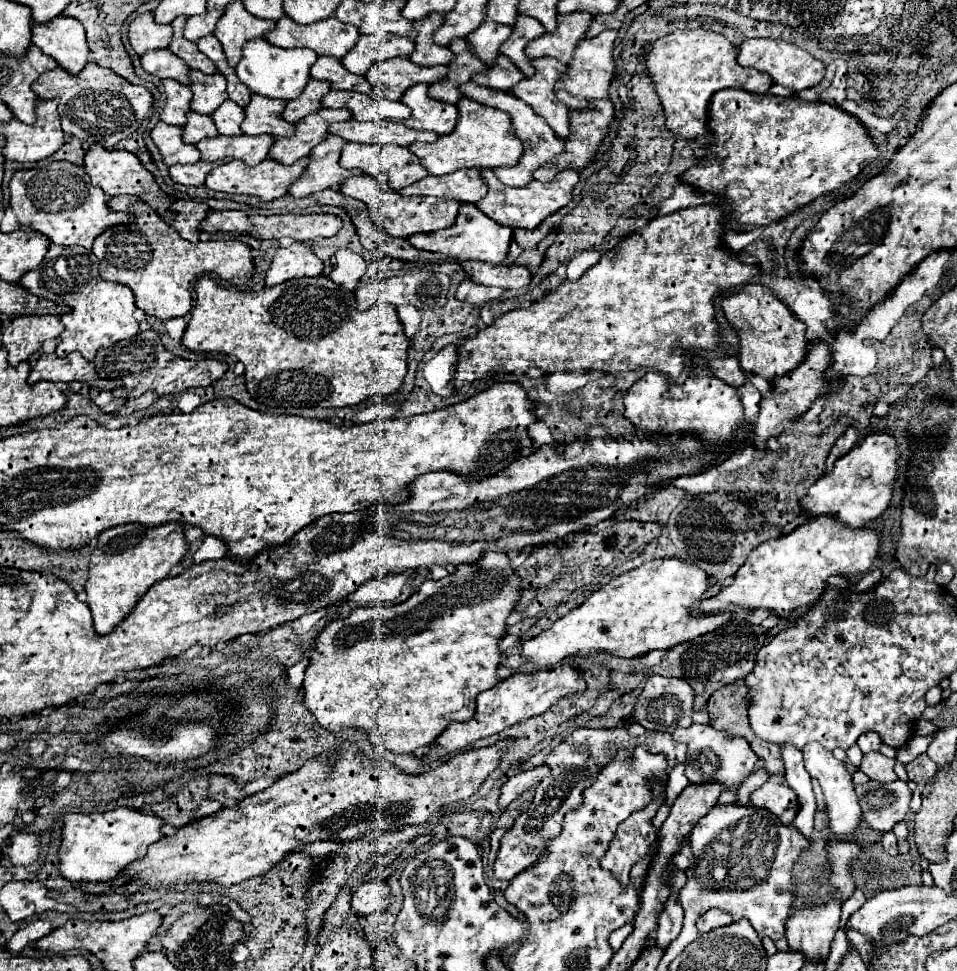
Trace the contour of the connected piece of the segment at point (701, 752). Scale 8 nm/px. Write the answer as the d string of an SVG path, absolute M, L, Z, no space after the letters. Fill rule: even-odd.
M692 723L686 729L676 729L672 733L676 741L684 741L688 745L688 757L686 757L686 777L690 783L706 783L706 781L720 781L724 789L740 787L742 781L754 771L758 757L750 749L748 741L742 737L730 737L724 731L716 731L710 725L698 725Z

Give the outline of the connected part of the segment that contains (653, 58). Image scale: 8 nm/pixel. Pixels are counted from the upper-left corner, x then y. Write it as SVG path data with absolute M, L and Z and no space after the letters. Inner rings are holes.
M706 29L672 31L652 45L646 61L648 73L654 79L656 93L664 105L666 127L682 139L708 137L708 105L716 89L770 89L772 77L764 71L740 67L736 63L736 47L720 33Z

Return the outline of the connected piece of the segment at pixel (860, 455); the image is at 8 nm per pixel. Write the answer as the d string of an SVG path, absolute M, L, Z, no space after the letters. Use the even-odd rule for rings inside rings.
M872 431L848 455L840 457L832 471L824 473L808 489L806 497L800 499L802 509L810 511L812 517L832 513L850 527L864 527L868 521L882 515L890 505L898 473L898 457L898 439L888 431Z

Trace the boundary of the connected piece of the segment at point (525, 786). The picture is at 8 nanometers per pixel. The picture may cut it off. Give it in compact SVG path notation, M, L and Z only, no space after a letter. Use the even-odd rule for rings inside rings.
M538 765L530 771L522 771L514 777L510 777L504 787L502 787L502 795L500 795L500 807L504 809L510 801L518 799L524 791L528 791L532 785L538 785L544 777L548 777L548 767L544 765Z

